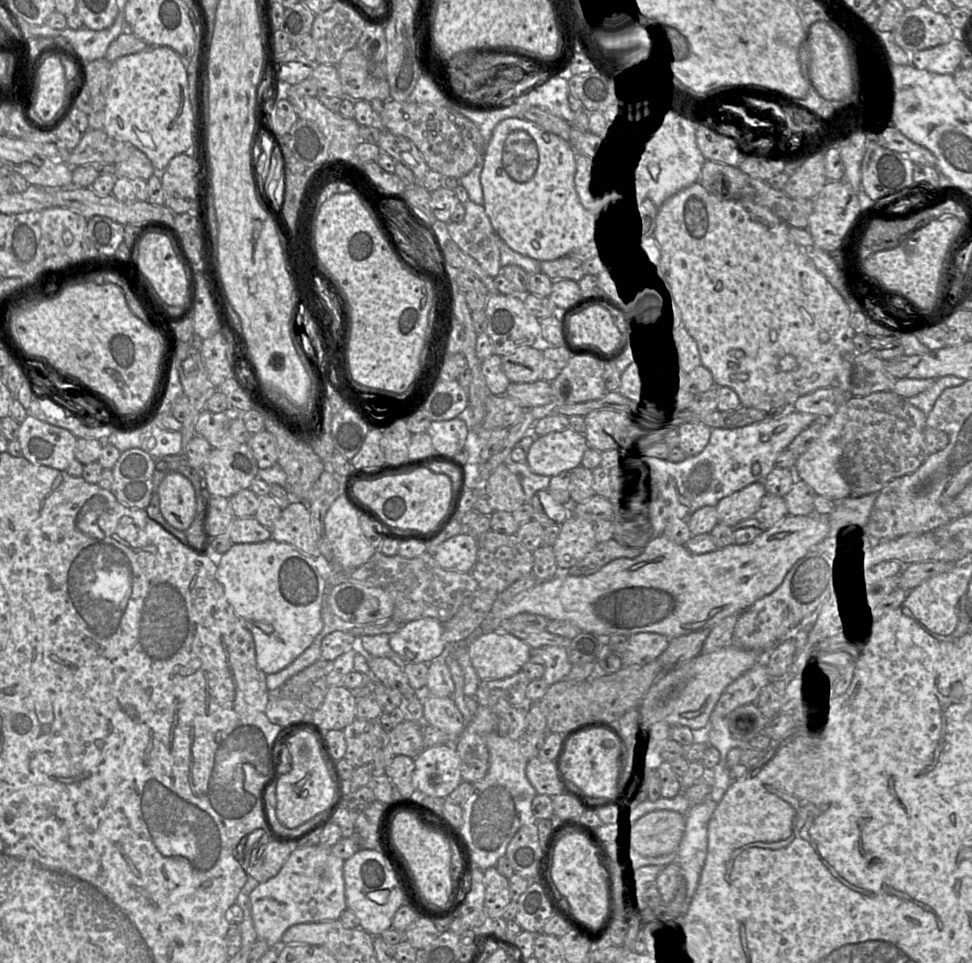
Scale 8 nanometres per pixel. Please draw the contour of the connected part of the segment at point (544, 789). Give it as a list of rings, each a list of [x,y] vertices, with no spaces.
[[[533,757],[527,761],[525,773],[537,794],[548,796],[561,794],[561,785],[552,761]]]

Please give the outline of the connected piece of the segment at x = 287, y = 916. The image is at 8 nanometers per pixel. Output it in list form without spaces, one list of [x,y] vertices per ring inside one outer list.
[[[318,845],[296,847],[279,873],[259,883],[249,895],[258,939],[266,941],[269,947],[279,947],[283,934],[293,925],[338,920],[347,909],[344,861],[331,848]]]

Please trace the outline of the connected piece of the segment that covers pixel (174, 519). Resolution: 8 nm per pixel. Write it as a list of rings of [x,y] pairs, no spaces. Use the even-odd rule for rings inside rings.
[[[168,472],[157,489],[162,514],[177,530],[187,530],[197,512],[196,492],[192,481],[179,472]]]

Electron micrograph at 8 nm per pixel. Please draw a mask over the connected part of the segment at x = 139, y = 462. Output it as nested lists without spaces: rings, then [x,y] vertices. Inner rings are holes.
[[[140,448],[122,452],[112,468],[110,492],[125,507],[145,510],[154,493],[155,463],[156,460]]]

